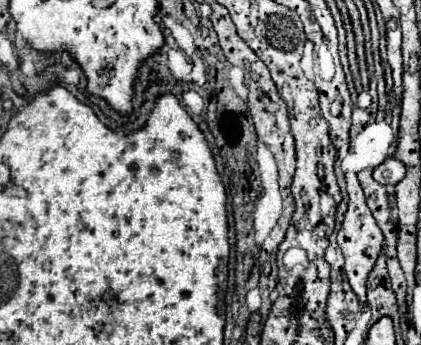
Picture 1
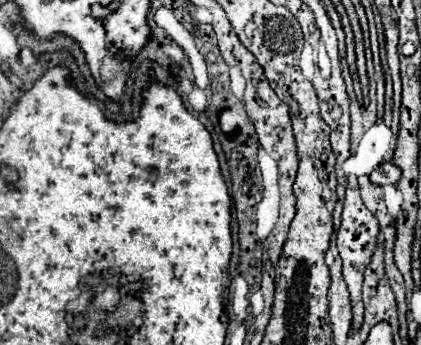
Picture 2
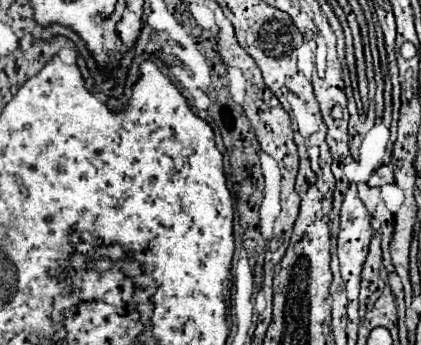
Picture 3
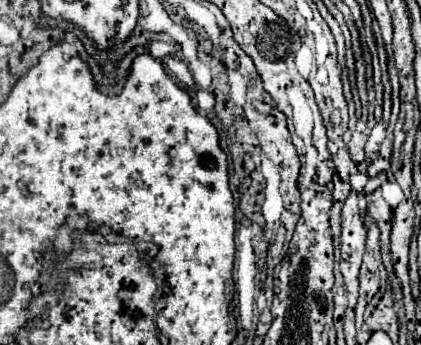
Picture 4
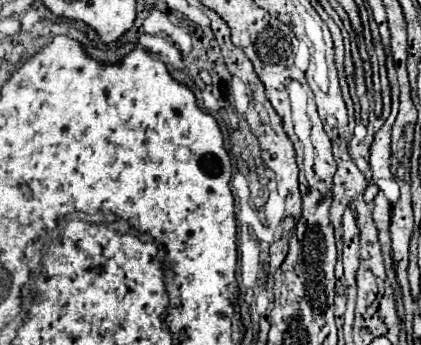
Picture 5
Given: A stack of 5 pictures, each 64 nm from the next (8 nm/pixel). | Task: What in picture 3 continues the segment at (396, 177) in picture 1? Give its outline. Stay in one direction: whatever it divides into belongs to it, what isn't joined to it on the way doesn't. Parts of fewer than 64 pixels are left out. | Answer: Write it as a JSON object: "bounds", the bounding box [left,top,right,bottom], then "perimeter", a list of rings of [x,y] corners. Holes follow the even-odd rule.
{"bounds":[368,166,394,186],"perimeter":[[[380,166],[368,180],[368,186],[384,186],[384,184],[392,184],[394,182],[394,174],[390,166]]]}

